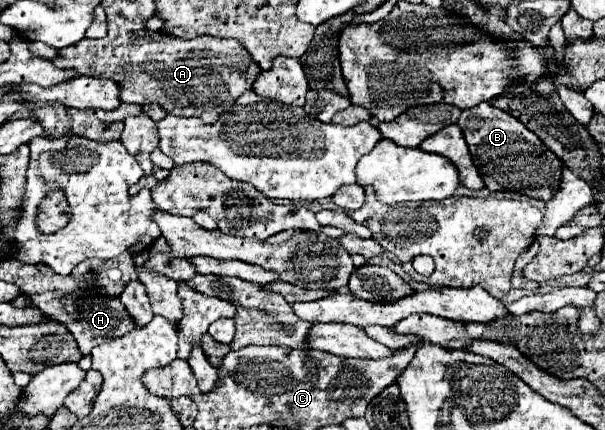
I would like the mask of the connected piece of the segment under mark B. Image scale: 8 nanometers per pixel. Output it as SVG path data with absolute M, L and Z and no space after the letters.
M480 103L476 107L464 109L458 125L466 137L474 165L490 191L518 191L544 203L556 195L562 183L562 159L556 157L554 151L550 151L538 139L538 135L526 129L510 113L500 111L490 103Z

